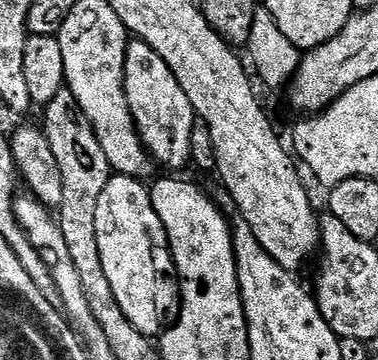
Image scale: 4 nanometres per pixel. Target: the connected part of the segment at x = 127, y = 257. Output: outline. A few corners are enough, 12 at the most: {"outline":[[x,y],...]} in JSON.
{"outline":[[111,176],[96,247],[120,311],[151,339],[158,314],[149,188]]}

